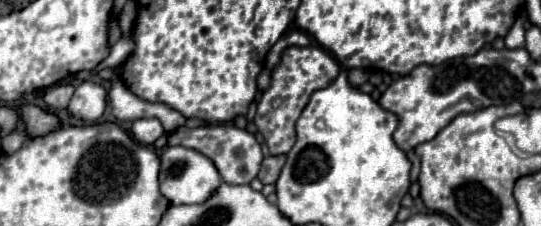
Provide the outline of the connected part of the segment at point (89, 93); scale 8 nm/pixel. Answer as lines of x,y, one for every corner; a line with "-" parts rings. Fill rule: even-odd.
82,82
70,100
68,112
84,122
96,122
106,108
106,90
96,82

